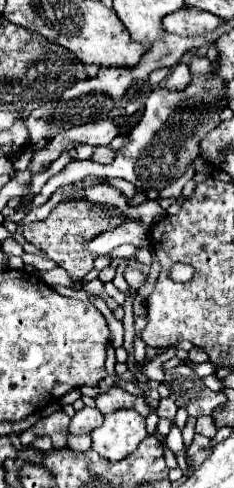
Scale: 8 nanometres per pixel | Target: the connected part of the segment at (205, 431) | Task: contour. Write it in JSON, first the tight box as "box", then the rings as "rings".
{"box":[195,416,217,439],"rings":[[[212,416],[199,417],[197,419],[197,426],[195,427],[195,433],[202,434],[212,439],[217,433],[213,417]]]}

